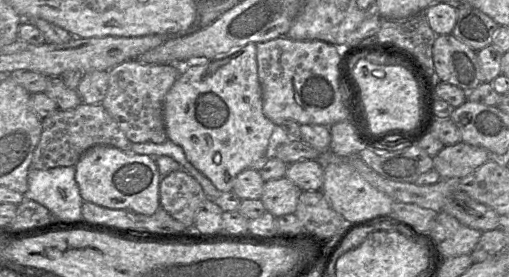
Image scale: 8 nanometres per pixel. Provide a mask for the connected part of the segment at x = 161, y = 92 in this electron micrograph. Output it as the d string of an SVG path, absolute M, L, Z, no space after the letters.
M125 61L108 71L108 90L101 102L131 143L162 144L167 140L163 120L164 99L181 73L180 65Z

